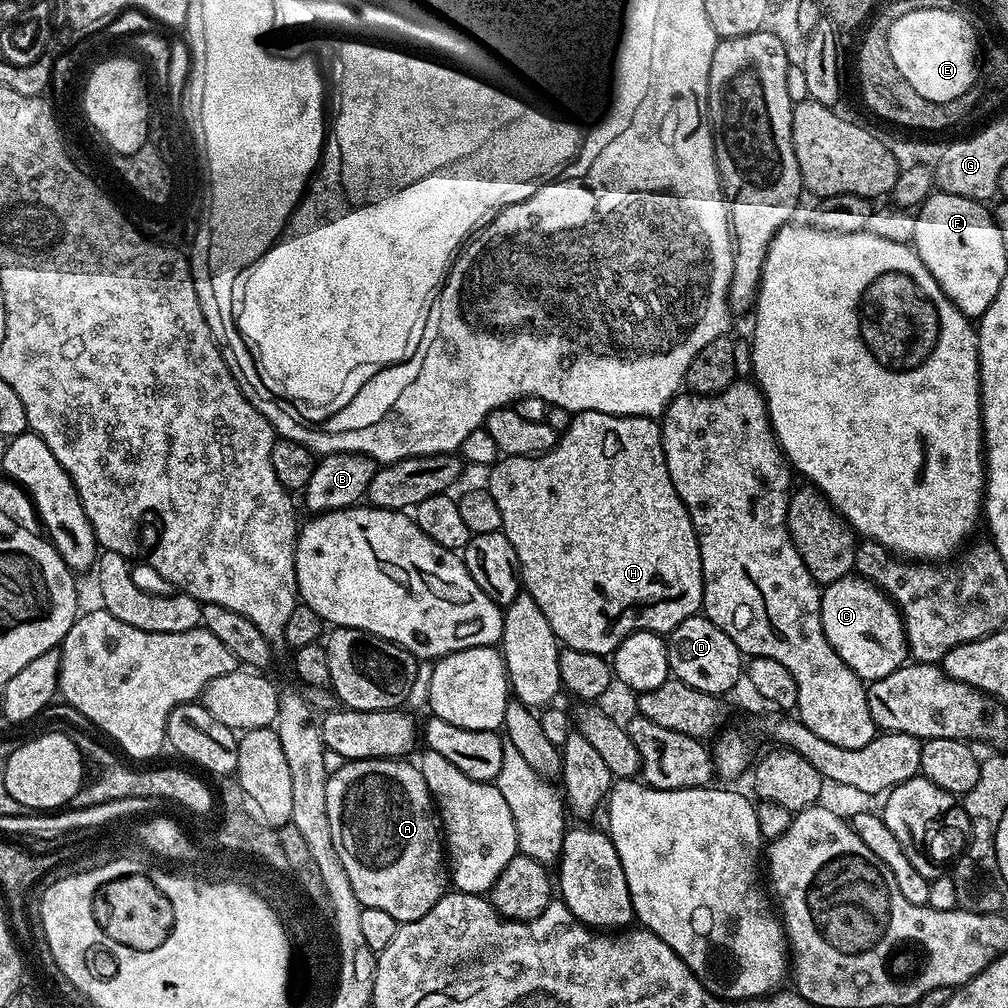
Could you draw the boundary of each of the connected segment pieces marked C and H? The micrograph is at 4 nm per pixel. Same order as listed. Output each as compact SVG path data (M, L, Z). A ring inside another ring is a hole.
M859 574L843 576L838 582L823 585L820 593L820 617L822 630L834 646L834 650L854 670L854 674L865 682L881 680L886 674L894 674L909 659L908 643L904 637L904 617L900 609L892 603L892 599L877 584L872 584Z
M605 412L575 413L570 426L559 433L554 447L549 452L530 456L504 456L491 465L486 481L488 493L498 502L498 511L502 513L502 531L510 538L510 546L514 546L514 554L518 554L520 567L520 583L523 591L538 602L538 610L546 614L546 622L550 622L550 630L554 630L556 639L565 648L586 650L590 654L611 657L616 648L632 632L659 632L667 634L686 618L697 615L704 602L704 575L702 574L702 558L696 537L696 527L692 524L690 514L678 498L678 490L674 490L674 482L670 482L670 470L666 466L664 447L660 445L660 426L651 416L615 416Z

